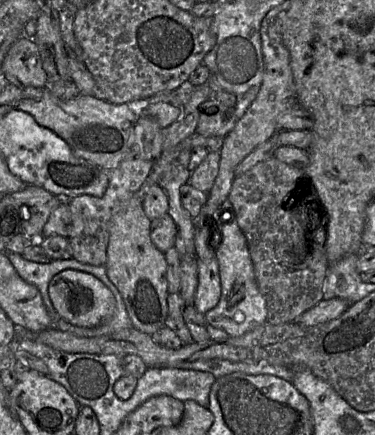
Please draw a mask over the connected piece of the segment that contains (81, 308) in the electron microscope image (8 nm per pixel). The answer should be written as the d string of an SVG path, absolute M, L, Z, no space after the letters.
M64 270L49 282L50 301L58 317L79 327L95 327L109 321L115 312L115 297L109 288L95 276L76 271Z

